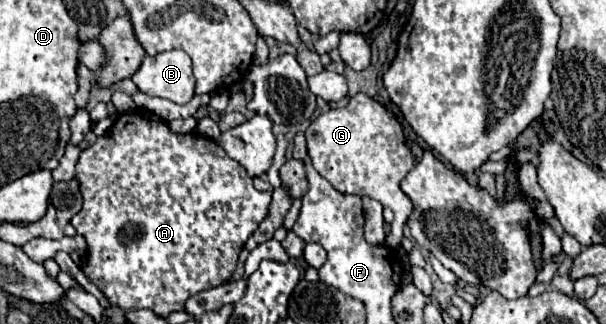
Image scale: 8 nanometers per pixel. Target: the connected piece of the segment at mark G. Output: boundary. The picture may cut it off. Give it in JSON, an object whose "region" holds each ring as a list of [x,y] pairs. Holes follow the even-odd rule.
{"region":[[[356,93],[354,97],[350,97],[346,107],[330,109],[318,115],[306,129],[306,141],[314,169],[324,179],[328,179],[334,189],[348,195],[372,197],[394,211],[394,223],[385,238],[385,245],[392,249],[400,246],[403,225],[412,213],[412,203],[402,193],[400,181],[414,167],[414,161],[410,149],[406,147],[402,125],[398,123],[394,113],[368,95]],[[366,143],[378,143],[378,147],[366,153]]]}

